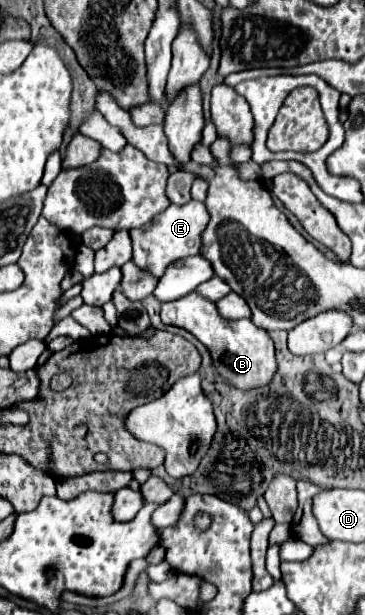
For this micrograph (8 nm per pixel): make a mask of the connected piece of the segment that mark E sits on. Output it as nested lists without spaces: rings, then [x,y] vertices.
[[[189,201],[187,205],[169,205],[161,215],[157,215],[157,219],[145,227],[145,229],[135,229],[129,231],[131,243],[133,243],[133,257],[131,261],[143,269],[149,271],[151,275],[159,277],[163,275],[165,267],[171,265],[177,259],[185,259],[191,255],[199,255],[199,247],[201,247],[201,231],[207,225],[207,209],[203,203],[199,201]]]

